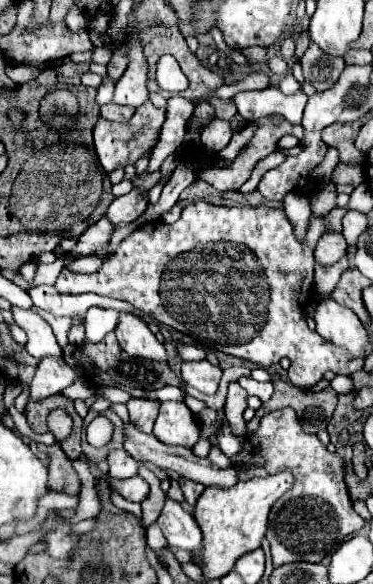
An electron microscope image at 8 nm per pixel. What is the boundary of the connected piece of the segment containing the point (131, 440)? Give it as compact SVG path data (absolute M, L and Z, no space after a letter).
M127 425L127 427L125 427L125 443L123 443L123 445L125 445L125 451L127 451L133 459L143 461L143 463L147 463L147 461L149 461L149 463L155 463L155 465L161 467L161 469L171 469L171 471L175 471L175 473L179 473L179 475L183 475L183 477L195 481L195 483L205 485L205 487L229 489L229 487L233 487L233 485L239 481L237 469L233 469L233 467L229 467L229 469L219 469L219 467L211 465L209 459L199 459L199 457L195 457L191 449L187 449L187 447L177 447L177 445L165 445L165 443L161 443L157 437L141 433L135 425Z

